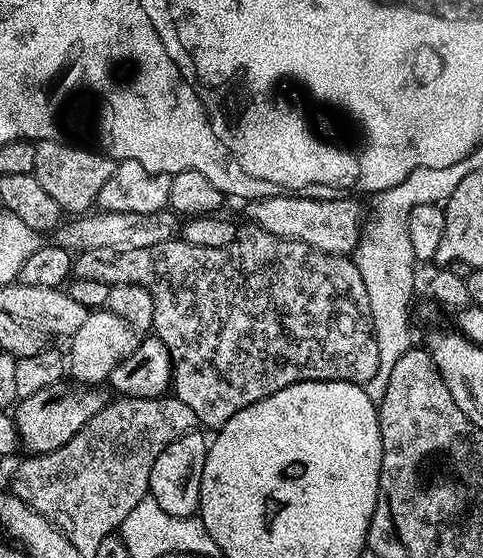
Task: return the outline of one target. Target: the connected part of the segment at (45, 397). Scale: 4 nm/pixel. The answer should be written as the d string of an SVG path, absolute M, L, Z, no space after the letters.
M60 382L51 384L19 401L16 435L19 447L25 448L25 453L53 452L66 446L66 442L70 442L70 438L74 438L74 434L78 434L78 430L82 430L82 426L86 426L86 422L90 422L90 418L94 418L106 403L106 396L100 390L80 386L75 389L77 392L67 392L62 385Z

